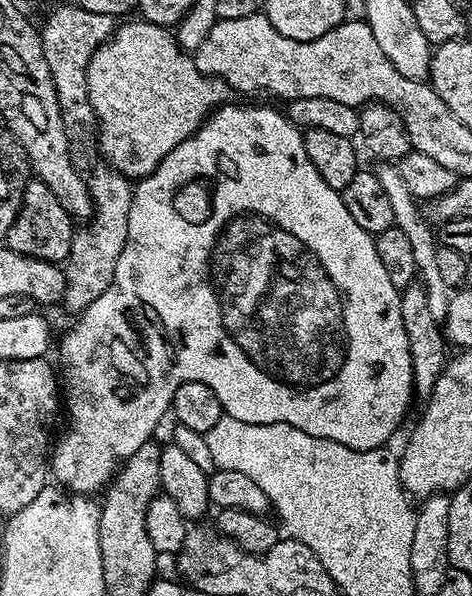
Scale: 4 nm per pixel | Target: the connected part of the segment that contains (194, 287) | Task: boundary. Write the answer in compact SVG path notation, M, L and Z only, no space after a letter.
M226 104L213 111L193 135L187 140L183 140L183 144L171 148L171 152L167 152L167 156L163 156L163 160L155 168L155 172L151 172L136 183L131 200L131 212L127 216L127 240L123 244L123 252L119 252L119 264L115 264L115 276L107 288L107 292L103 292L103 296L99 296L99 300L93 300L87 309L76 315L74 322L77 323L66 332L65 339L61 342L62 367L60 366L60 369L63 371L63 406L64 409L65 406L69 409L69 434L63 435L58 442L56 439L55 445L52 447L51 474L56 485L74 494L93 496L96 495L96 490L98 492L104 491L112 483L121 463L135 452L139 452L139 448L150 445L152 438L149 437L156 432L157 425L164 420L165 414L167 418L170 413L173 397L179 388L179 384L187 384L188 382L207 384L207 388L211 388L211 392L215 392L215 396L219 396L222 411L235 420L243 420L247 424L259 424L260 426L263 424L291 424L291 428L299 428L303 432L307 432L307 436L319 436L323 440L335 440L335 444L343 444L352 450L382 449L388 443L385 441L400 428L401 421L404 420L405 413L409 410L409 405L415 402L411 352L407 344L407 332L403 328L403 316L401 315L401 291L395 288L395 284L391 284L391 279L388 278L387 271L384 270L383 263L379 260L379 252L375 252L374 235L369 234L363 228L359 228L359 224L355 224L351 212L347 212L347 204L343 204L341 192L331 188L331 184L327 184L327 180L323 180L323 176L319 176L315 164L311 164L311 156L307 156L304 133L294 126L282 111L280 114L279 111L272 110L269 106L233 105Z

